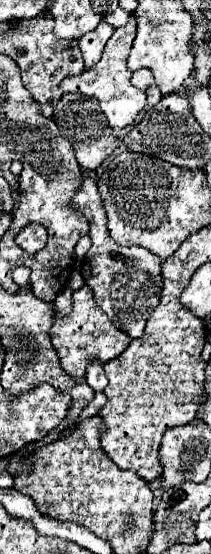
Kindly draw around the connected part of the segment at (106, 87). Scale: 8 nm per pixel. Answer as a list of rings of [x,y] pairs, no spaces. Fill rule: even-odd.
[[[131,17],[127,21],[127,25],[119,27],[111,35],[111,39],[107,41],[107,45],[103,49],[103,57],[99,59],[97,65],[93,65],[91,69],[85,69],[79,75],[65,77],[61,81],[61,91],[63,93],[83,93],[87,97],[99,99],[101,109],[103,109],[103,113],[109,119],[109,125],[113,129],[121,129],[121,127],[131,125],[135,121],[135,117],[139,115],[139,111],[145,107],[145,93],[131,85],[131,81],[129,81],[131,71],[127,69],[127,57],[129,57],[135,35],[137,35],[137,21],[135,21],[135,17]]]

